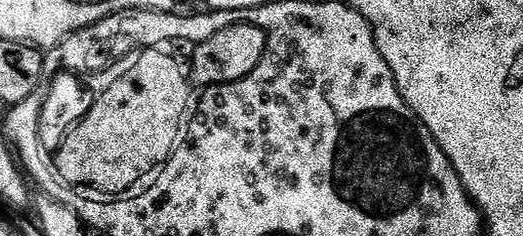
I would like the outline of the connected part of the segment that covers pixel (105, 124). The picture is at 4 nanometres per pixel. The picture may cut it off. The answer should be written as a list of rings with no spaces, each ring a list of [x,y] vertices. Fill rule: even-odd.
[[[148,47],[136,62],[129,56],[120,61],[128,66],[124,74],[116,74],[116,86],[100,98],[100,106],[88,114],[88,122],[68,138],[68,146],[60,150],[60,170],[68,182],[92,186],[88,194],[120,194],[124,186],[147,176],[158,160],[162,160],[174,140],[178,114],[186,98],[184,84],[189,77],[163,49]]]

